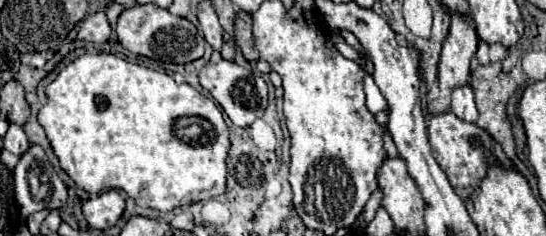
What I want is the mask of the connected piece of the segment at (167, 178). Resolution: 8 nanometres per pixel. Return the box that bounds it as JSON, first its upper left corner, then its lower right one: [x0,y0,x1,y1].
[37,53,229,211]

